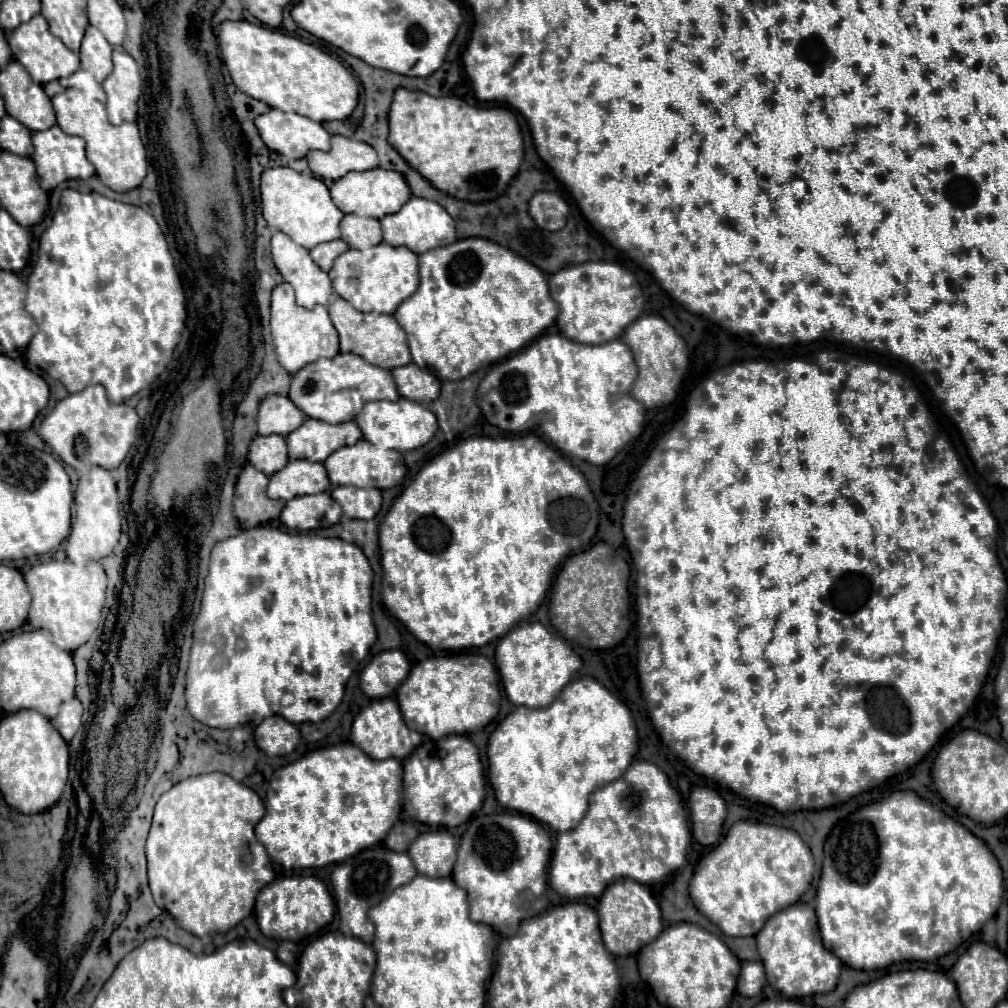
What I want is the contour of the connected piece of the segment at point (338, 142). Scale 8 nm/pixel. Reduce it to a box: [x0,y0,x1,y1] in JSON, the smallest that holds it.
[306,136,378,180]

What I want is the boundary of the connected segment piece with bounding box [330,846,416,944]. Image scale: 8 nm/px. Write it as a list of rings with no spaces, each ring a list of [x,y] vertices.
[[[368,848],[338,864],[332,872],[332,888],[336,894],[336,906],[340,914],[340,932],[346,936],[354,936],[372,944],[374,940],[374,924],[368,918],[368,908],[374,902],[382,902],[388,898],[398,886],[410,882],[416,876],[416,868],[408,856],[408,852],[394,852],[388,848]]]

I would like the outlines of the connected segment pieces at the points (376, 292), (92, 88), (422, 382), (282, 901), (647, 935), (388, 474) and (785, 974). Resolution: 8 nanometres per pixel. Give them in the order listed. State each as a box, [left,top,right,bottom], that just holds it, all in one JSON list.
[[328,242,418,314],[60,70,106,102],[392,362,440,404],[256,876,334,940],[596,878,662,956],[324,440,406,490],[756,902,842,998]]

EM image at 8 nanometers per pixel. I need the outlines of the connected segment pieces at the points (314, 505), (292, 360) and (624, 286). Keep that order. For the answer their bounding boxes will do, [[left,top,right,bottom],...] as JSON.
[[280,490,342,530],[272,282,338,374],[550,261,644,344]]

